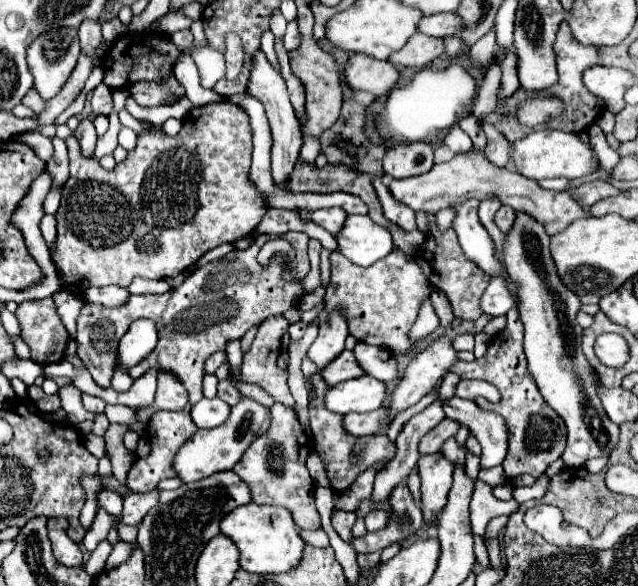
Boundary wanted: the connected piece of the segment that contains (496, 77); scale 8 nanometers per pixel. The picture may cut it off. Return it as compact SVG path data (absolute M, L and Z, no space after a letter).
M496 51L496 63L486 73L486 79L478 91L478 97L472 107L472 115L482 121L496 107L496 91L500 85L500 51Z

